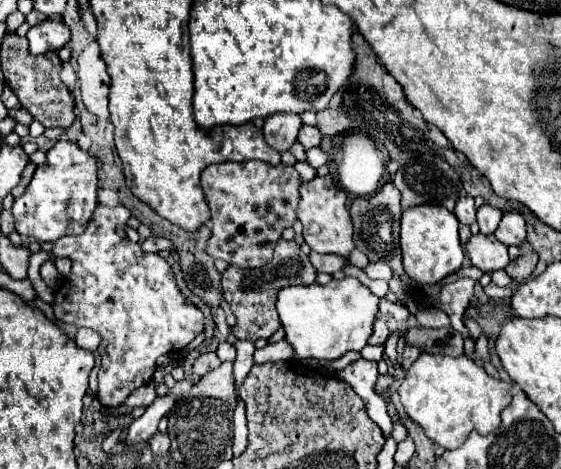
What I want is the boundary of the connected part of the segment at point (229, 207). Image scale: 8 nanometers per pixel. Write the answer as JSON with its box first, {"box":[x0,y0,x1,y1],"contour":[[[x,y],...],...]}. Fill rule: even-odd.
{"box":[202,161,300,267],"contour":[[[224,161],[202,171],[202,189],[212,213],[208,255],[238,267],[260,267],[272,259],[274,245],[286,227],[296,221],[300,175],[292,165],[266,165],[264,161]]]}

